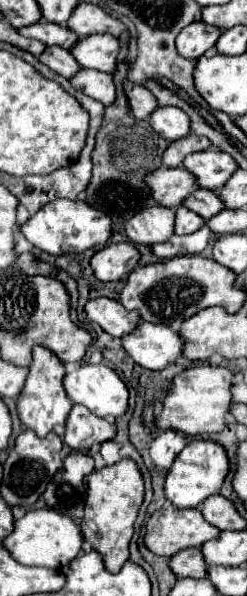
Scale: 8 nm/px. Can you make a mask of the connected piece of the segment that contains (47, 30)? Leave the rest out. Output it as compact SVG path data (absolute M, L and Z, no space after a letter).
M37 21L37 25L19 27L17 33L23 35L23 37L37 39L37 41L45 43L47 47L59 45L59 47L69 49L69 45L73 45L73 41L77 41L77 35L73 31L69 31L67 27L61 27L61 25L47 23L47 21Z

